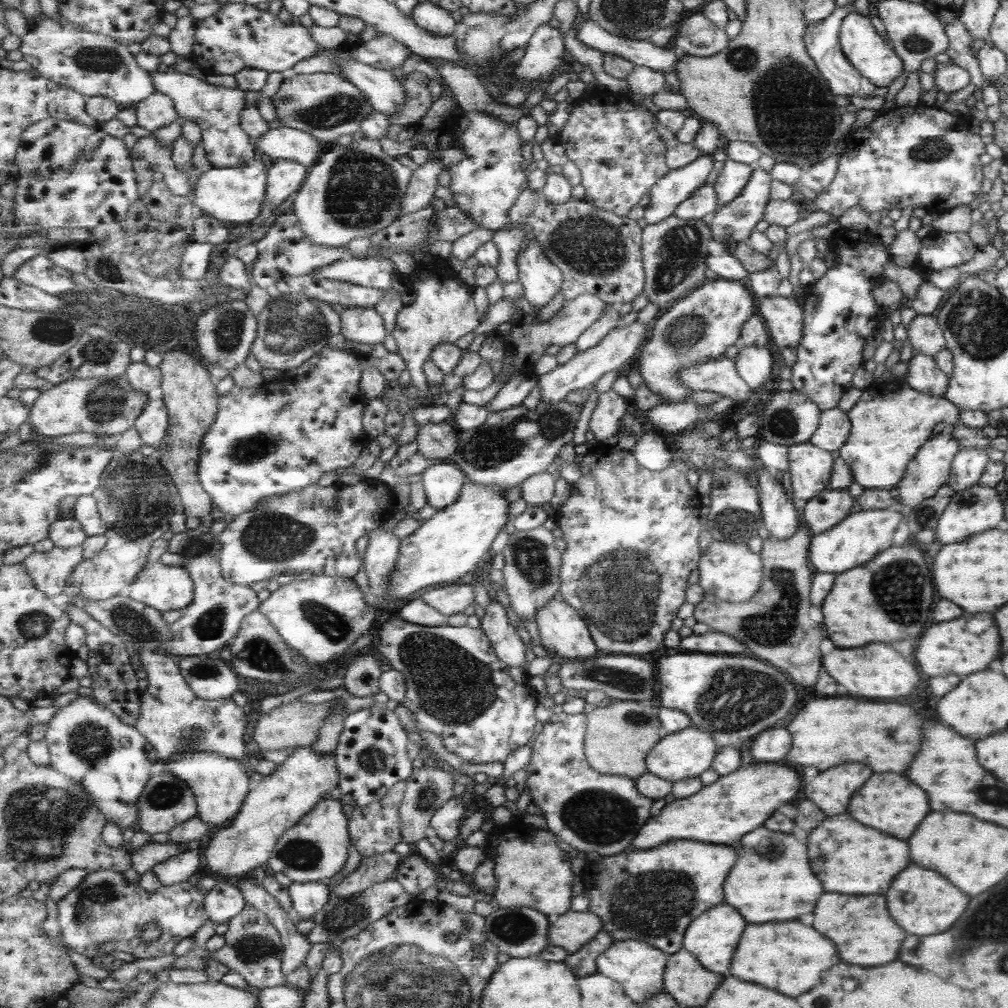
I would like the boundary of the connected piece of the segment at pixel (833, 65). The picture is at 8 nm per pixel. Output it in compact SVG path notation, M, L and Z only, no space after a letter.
M852 2L845 6L835 5L834 9L825 18L819 20L819 22L813 24L805 22L805 32L802 39L806 53L813 60L818 76L821 76L828 84L827 88L829 88L833 96L847 96L850 99L875 95L883 97L886 87L875 86L869 80L859 75L857 70L853 69L853 66L847 62L847 59L841 52L840 44L838 43L839 27L842 18L851 11L853 11Z

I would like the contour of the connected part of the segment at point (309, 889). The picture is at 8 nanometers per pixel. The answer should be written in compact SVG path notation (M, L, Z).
M293 882L288 890L293 908L301 920L311 920L330 901L329 885L326 882Z

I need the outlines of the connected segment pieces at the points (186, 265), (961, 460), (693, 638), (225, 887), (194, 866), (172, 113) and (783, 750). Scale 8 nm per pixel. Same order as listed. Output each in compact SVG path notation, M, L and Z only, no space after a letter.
M190 241L181 264L181 277L188 282L201 281L207 275L215 244Z
M960 447L951 459L949 476L945 484L953 492L959 492L975 485L987 461L987 451Z
M708 630L703 634L695 635L693 633L683 637L680 640L678 650L737 654L737 652L745 652L745 646L741 642L737 642L736 638L731 638L728 634Z
M217 883L208 893L205 906L210 920L215 924L228 923L238 915L248 902L241 890L233 884Z
M193 846L193 849L189 851L176 854L160 862L151 871L155 872L163 886L173 886L191 881L201 866L200 851L200 847Z
M159 92L137 103L135 109L138 116L138 126L151 133L181 118L171 97Z
M783 728L765 730L752 738L751 746L747 746L753 762L782 762L785 754L791 749L791 738Z

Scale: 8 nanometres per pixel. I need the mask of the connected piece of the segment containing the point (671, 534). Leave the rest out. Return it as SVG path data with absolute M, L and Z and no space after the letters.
M594 443L590 445L588 452L584 456L580 456L579 469L581 477L573 485L568 499L554 515L558 526L557 532L563 534L563 539L568 545L563 552L563 564L560 572L562 585L559 594L588 621L593 640L596 640L596 645L604 654L635 656L635 654L655 652L657 648L663 650L662 645L663 640L665 640L665 634L667 634L667 630L671 630L673 620L677 618L680 608L687 602L685 600L685 596L687 596L685 592L687 592L687 586L689 586L687 584L689 576L691 576L691 572L695 568L698 568L699 558L706 552L706 548L699 548L699 532L705 532L707 529L706 519L701 519L701 514L697 512L699 494L689 486L689 480L687 480L687 472L689 472L690 467L692 466L684 459L677 460L677 457L673 457L669 468L654 471L645 468L636 459L632 449L624 450L617 447L616 444L604 446Z

